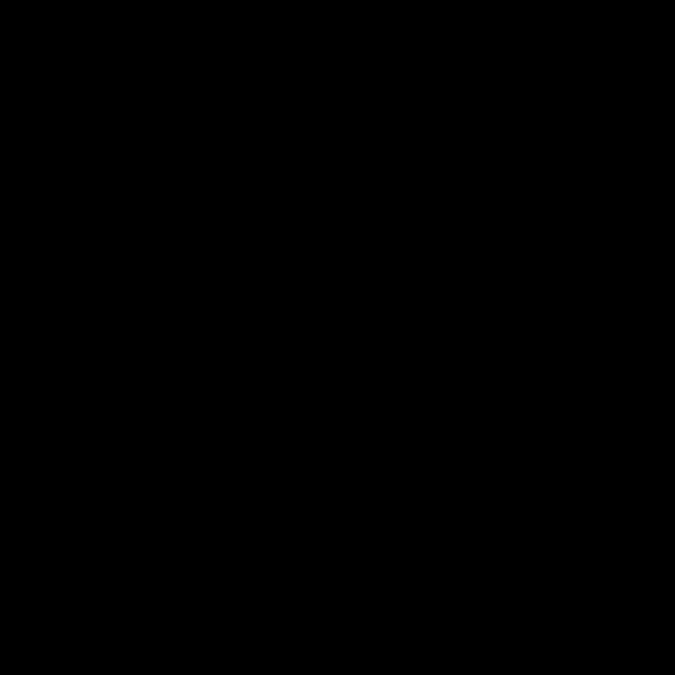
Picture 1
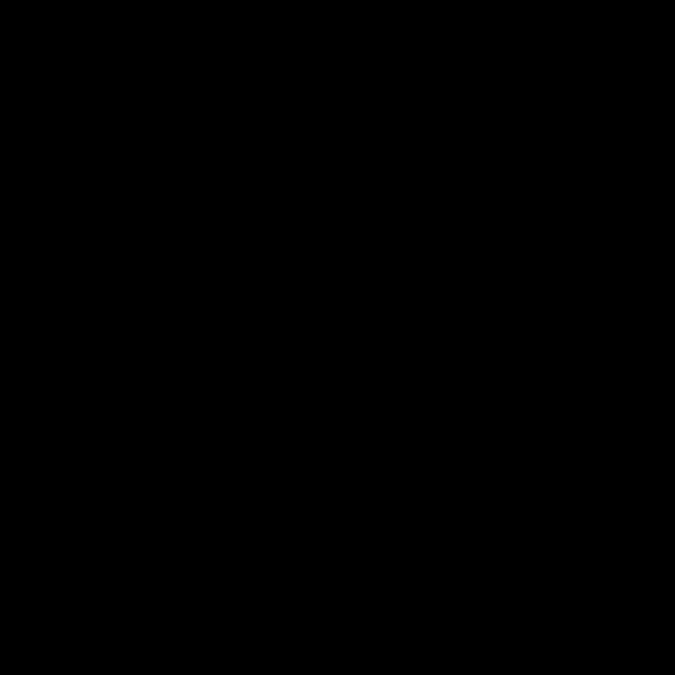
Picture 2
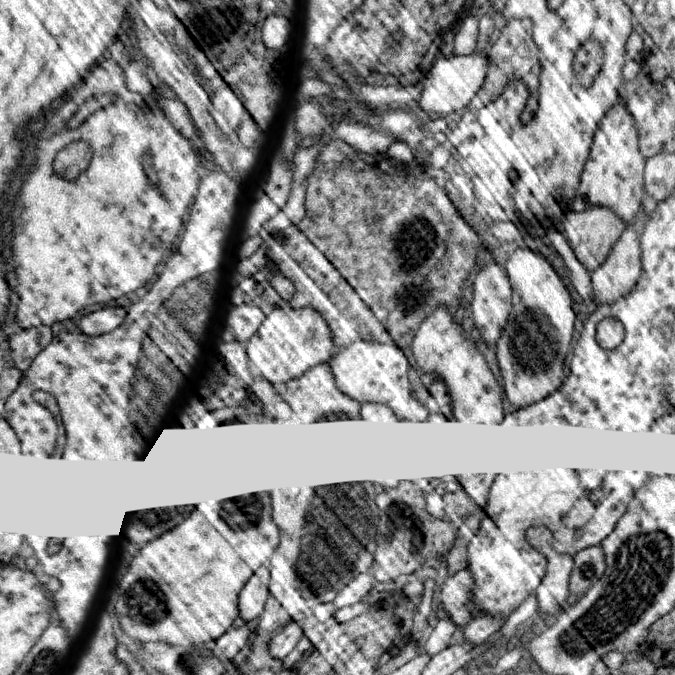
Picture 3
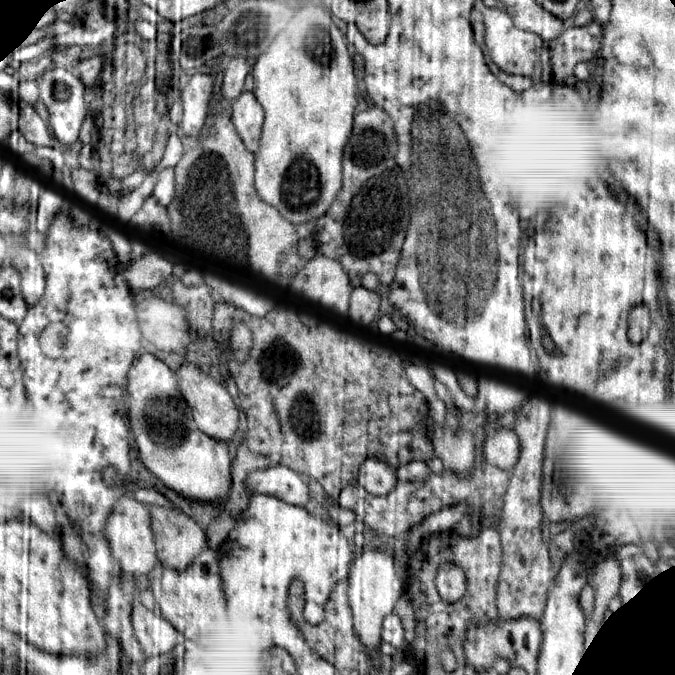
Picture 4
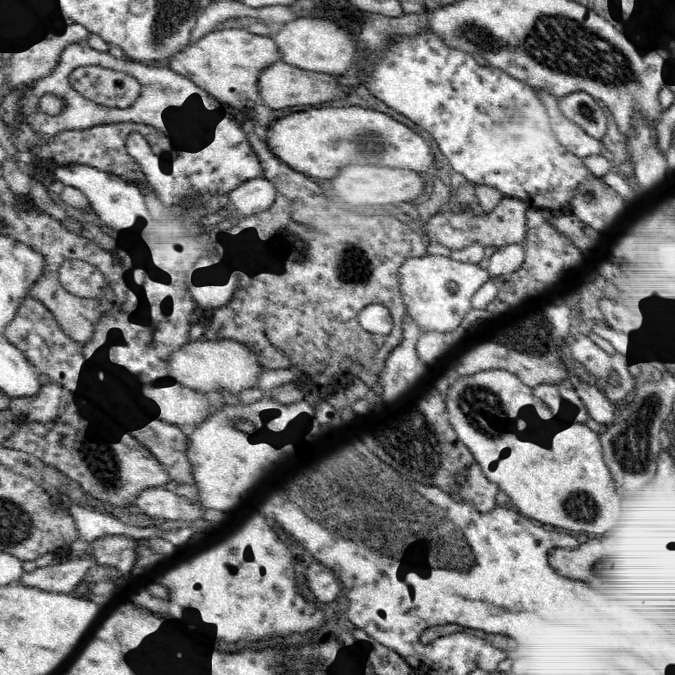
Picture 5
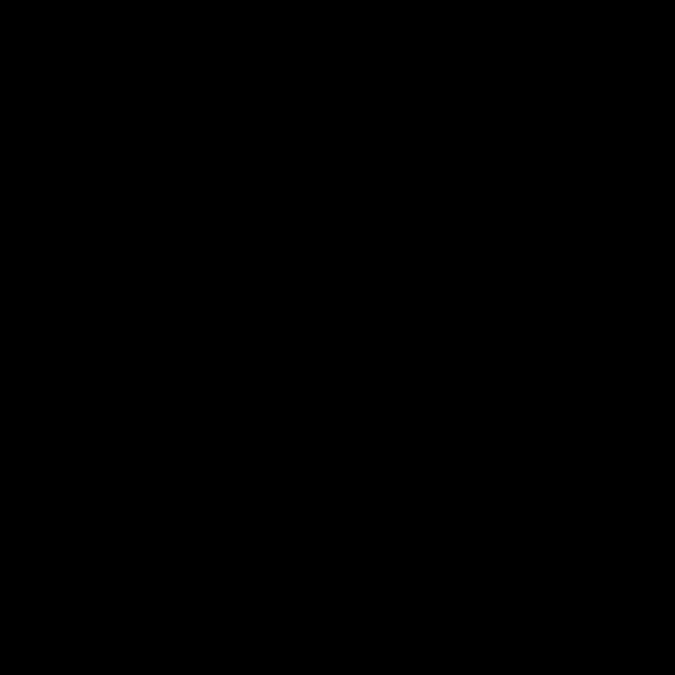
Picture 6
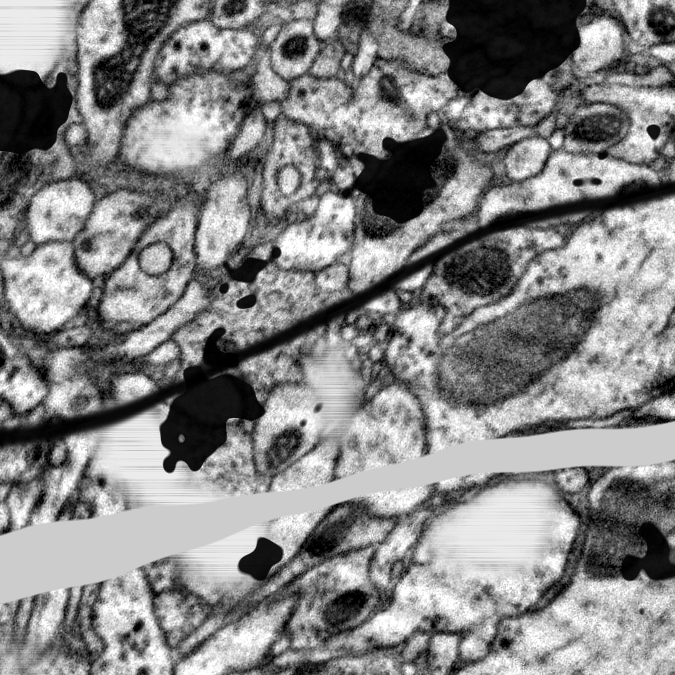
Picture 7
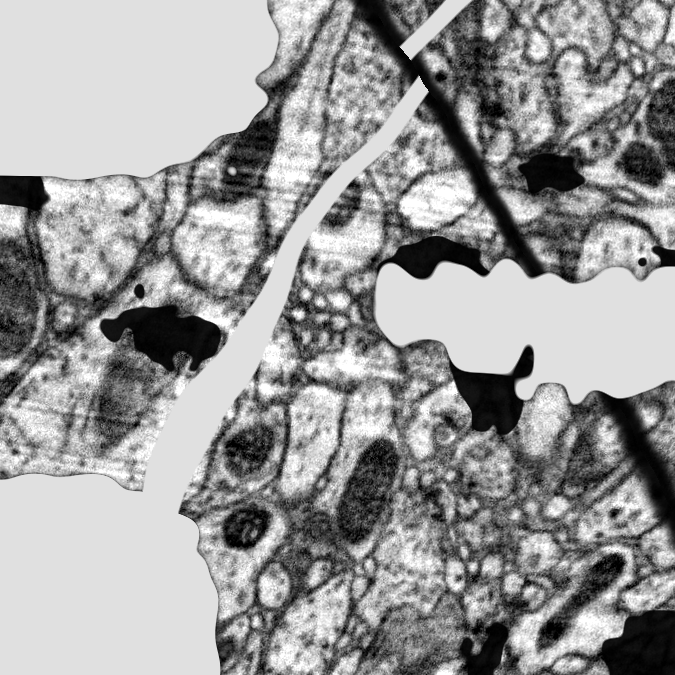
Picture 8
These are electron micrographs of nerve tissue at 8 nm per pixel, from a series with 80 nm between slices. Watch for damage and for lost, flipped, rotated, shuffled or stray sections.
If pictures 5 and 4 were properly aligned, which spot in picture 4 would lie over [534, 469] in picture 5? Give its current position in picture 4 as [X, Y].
[319, 99]

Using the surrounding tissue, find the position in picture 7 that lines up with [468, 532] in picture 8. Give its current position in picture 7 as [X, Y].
[334, 104]

